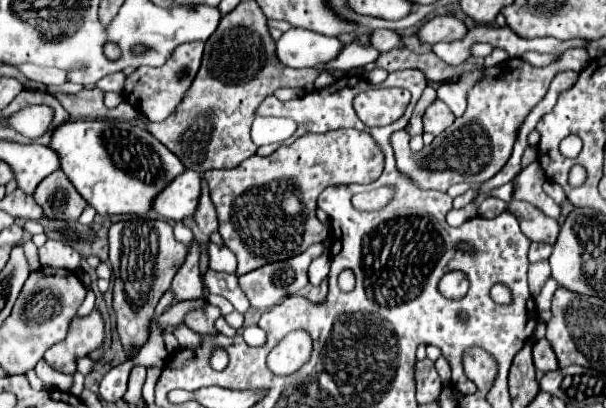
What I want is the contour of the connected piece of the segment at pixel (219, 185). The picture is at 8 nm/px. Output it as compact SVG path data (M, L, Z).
M334 132L304 134L290 146L284 144L266 158L250 156L232 170L208 170L204 178L208 180L210 198L218 214L218 232L222 242L238 258L236 276L244 276L254 268L302 254L314 242L324 242L324 238L330 236L330 226L316 218L318 194L332 184L350 184L350 178L334 178Z

